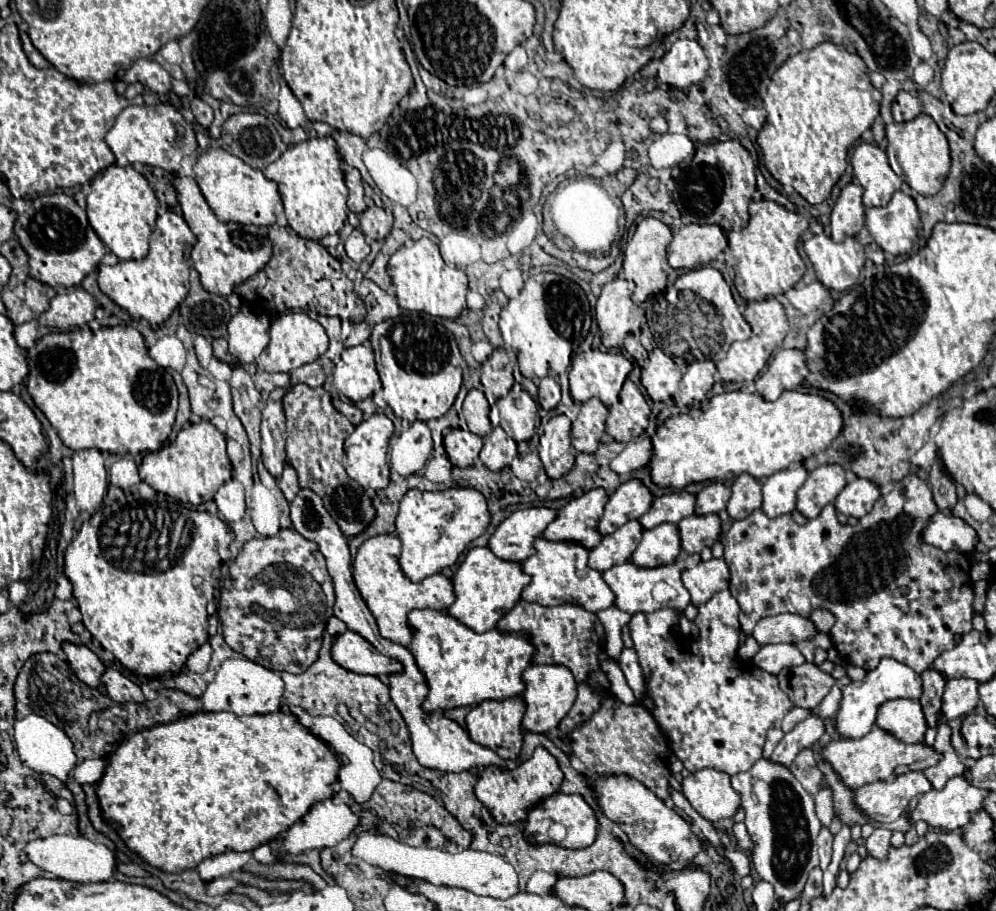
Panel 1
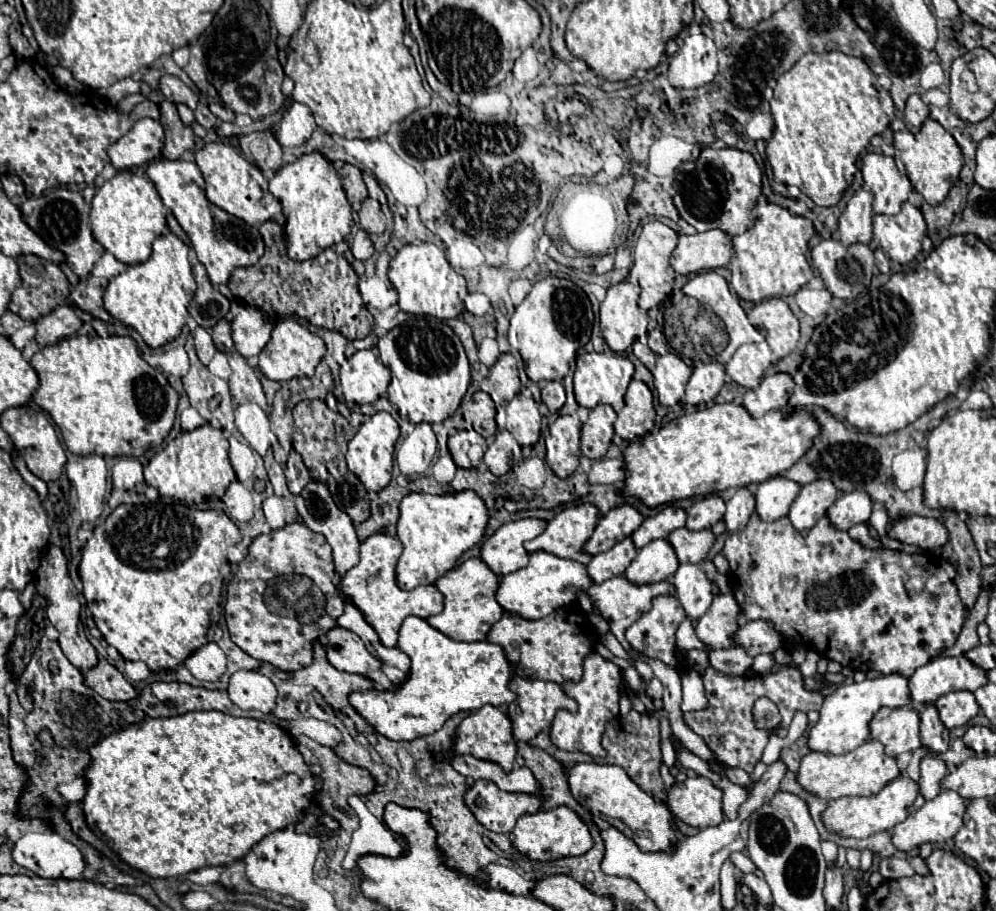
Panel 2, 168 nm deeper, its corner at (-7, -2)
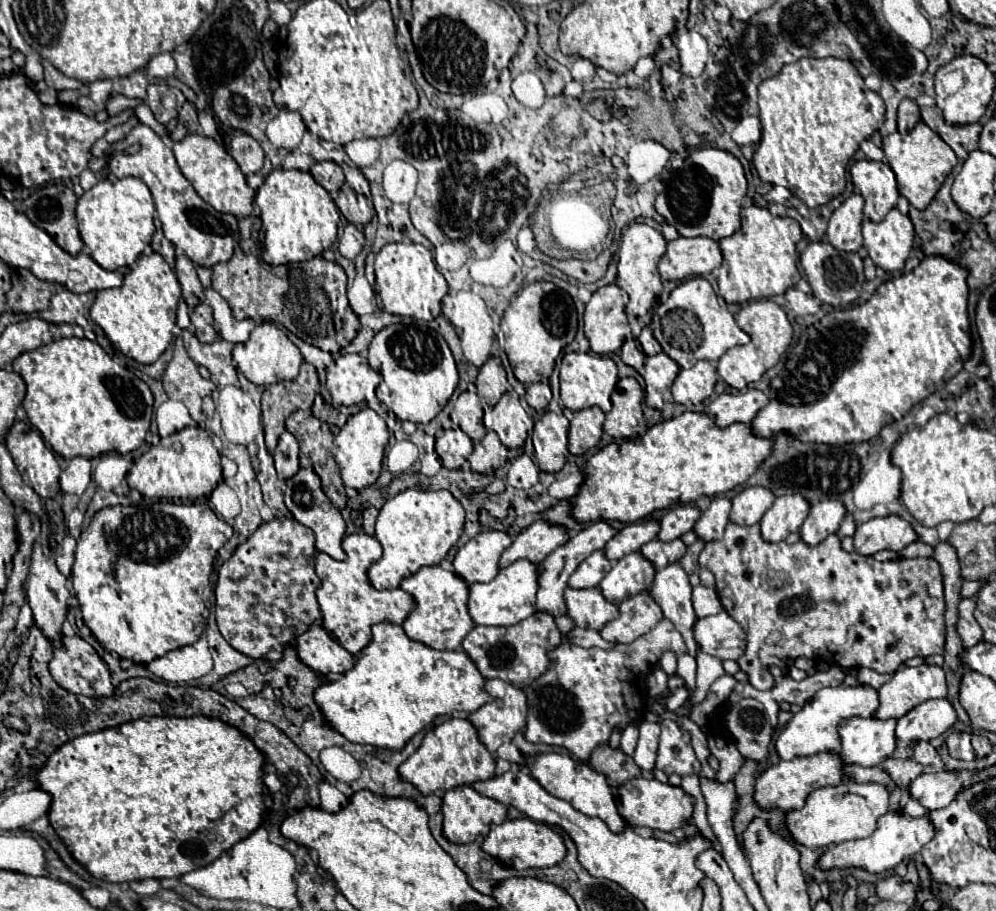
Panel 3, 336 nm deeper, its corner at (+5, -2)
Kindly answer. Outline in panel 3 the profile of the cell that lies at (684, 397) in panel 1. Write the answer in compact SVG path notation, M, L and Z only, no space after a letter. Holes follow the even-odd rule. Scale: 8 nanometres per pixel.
M697 361L691 369L681 369L673 383L673 399L683 405L703 403L715 387L717 371L709 361Z

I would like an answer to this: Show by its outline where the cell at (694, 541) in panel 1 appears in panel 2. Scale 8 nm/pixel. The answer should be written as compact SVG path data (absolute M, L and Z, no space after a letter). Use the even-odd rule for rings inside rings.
M681 527L669 535L669 543L673 545L679 563L701 563L713 547L713 541L715 535L711 529L691 531L687 527Z

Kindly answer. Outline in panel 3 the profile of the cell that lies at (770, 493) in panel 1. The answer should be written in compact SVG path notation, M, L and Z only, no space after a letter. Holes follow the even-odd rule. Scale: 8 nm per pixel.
M747 487L731 501L729 521L737 525L755 525L775 501L773 493L763 487Z

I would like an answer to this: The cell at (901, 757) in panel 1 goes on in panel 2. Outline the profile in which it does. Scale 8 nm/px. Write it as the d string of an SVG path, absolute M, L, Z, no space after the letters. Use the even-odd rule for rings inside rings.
M867 741L861 747L857 747L851 753L845 755L831 755L831 753L815 753L811 751L809 755L805 755L801 759L801 767L797 771L797 779L799 783L815 793L821 799L833 801L845 795L875 795L883 789L883 785L889 785L891 781L895 781L899 777L899 769L897 769L897 759L895 757L887 757L887 753L883 753L883 745L879 745L879 741Z

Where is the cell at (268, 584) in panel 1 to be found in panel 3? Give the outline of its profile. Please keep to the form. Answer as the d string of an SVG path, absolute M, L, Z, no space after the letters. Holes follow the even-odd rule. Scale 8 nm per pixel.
M273 519L263 523L245 543L241 543L233 557L221 565L215 587L217 597L217 625L225 641L253 659L279 661L283 647L293 643L297 635L305 633L311 623L321 619L315 589L321 585L315 575L315 535L311 529L295 519Z

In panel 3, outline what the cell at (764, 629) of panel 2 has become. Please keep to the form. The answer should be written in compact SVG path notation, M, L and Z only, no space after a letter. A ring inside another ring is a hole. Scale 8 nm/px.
M725 611L697 619L693 625L693 637L699 649L717 659L739 659L745 651L747 637L741 625Z

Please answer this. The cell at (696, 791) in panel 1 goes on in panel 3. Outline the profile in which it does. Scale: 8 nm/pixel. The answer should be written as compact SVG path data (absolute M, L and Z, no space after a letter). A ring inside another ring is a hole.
M631 779L627 785L619 785L615 789L615 797L619 801L619 815L625 819L629 827L649 827L659 831L679 829L685 821L691 821L695 799L687 795L681 787L671 787L667 783L659 783L657 779Z

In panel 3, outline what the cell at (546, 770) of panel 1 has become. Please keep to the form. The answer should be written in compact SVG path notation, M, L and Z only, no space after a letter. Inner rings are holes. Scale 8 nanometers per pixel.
M455 787L443 793L443 837L451 843L473 843L477 837L485 837L489 833L491 823L503 823L507 817L507 807L495 799L479 795L473 787Z

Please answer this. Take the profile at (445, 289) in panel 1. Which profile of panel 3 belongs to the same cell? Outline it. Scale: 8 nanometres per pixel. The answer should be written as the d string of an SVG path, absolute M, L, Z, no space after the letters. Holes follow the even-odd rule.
M389 243L375 257L375 277L383 309L391 315L433 321L441 315L441 299L447 293L447 281L438 271L433 255L419 243Z

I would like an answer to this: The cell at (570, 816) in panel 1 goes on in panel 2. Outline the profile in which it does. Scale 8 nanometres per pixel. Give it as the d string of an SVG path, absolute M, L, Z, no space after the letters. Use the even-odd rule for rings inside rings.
M565 805L551 811L537 811L537 813L527 813L519 817L513 829L513 835L515 835L513 845L519 849L519 853L535 861L553 861L559 857L583 855L593 845L593 837L589 833L587 823L573 809Z

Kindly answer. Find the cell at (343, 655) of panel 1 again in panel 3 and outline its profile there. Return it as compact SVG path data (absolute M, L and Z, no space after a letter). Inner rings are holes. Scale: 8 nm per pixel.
M311 625L295 639L297 657L315 673L345 673L355 665L355 657L327 635L321 625Z

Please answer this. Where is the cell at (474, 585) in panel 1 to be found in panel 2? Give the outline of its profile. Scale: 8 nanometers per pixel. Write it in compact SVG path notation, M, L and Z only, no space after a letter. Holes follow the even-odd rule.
M481 557L467 559L463 565L451 569L445 577L435 581L435 587L445 597L445 607L439 615L429 617L429 625L445 633L455 641L483 641L495 621L501 619L505 613L503 607L495 601L495 593L499 587L501 577L487 569L487 563Z

